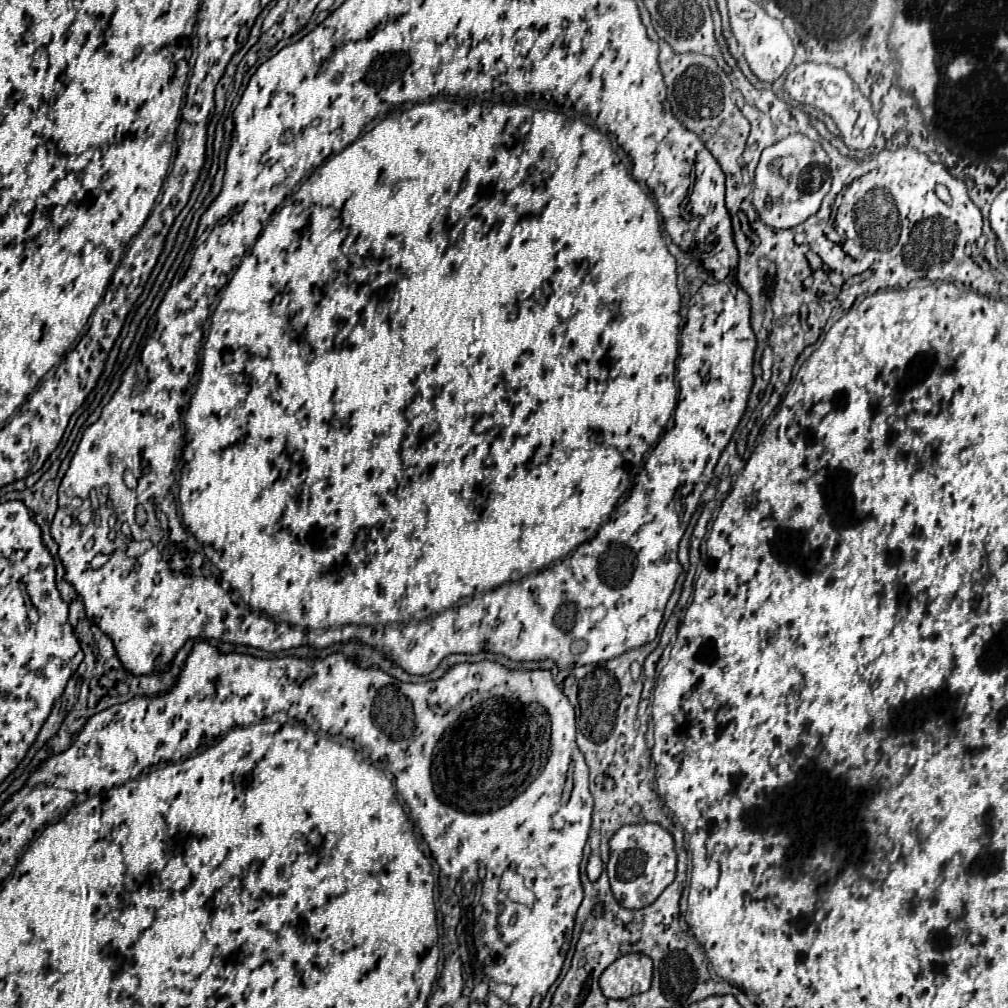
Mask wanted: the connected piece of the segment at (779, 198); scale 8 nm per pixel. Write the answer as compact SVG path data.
M793 133L763 151L753 181L753 205L767 225L791 229L819 211L821 201L829 189L831 171L827 153L807 135Z

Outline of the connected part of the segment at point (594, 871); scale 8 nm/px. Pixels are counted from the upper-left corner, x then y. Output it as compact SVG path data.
M593 853L589 857L589 863L587 863L587 875L591 881L595 881L599 875L603 873L603 861L601 861L601 855L599 853Z

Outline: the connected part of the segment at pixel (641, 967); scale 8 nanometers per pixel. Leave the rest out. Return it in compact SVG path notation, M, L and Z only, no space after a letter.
M629 953L611 963L601 975L601 991L609 999L629 999L645 993L653 979L653 961L643 953Z

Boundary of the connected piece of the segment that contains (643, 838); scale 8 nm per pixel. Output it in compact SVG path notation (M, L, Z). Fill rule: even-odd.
M639 823L621 827L613 839L611 857L607 863L607 873L615 899L625 909L643 909L651 905L675 879L677 873L677 853L673 849L673 837L657 823Z

